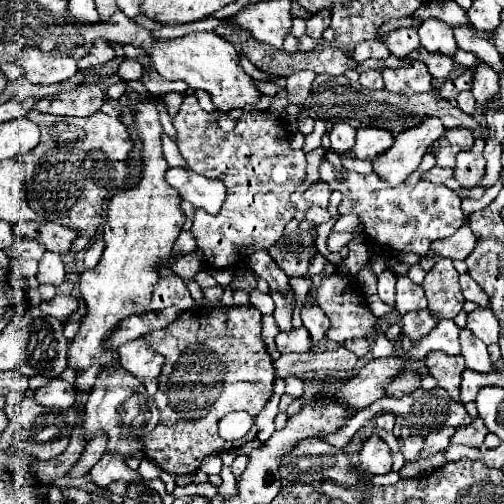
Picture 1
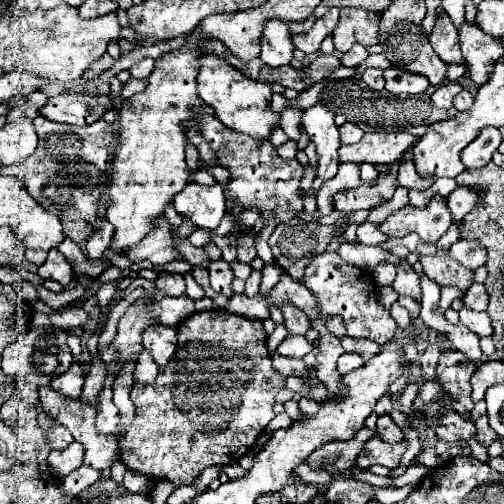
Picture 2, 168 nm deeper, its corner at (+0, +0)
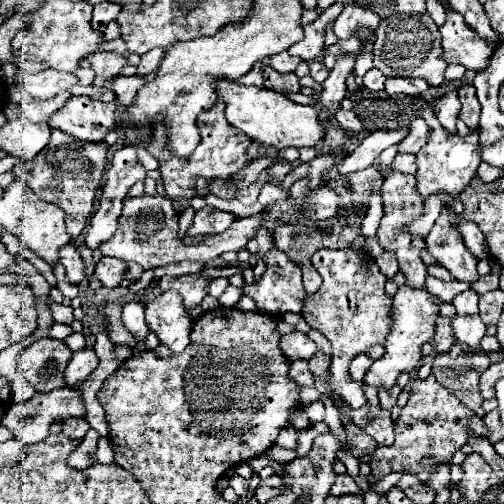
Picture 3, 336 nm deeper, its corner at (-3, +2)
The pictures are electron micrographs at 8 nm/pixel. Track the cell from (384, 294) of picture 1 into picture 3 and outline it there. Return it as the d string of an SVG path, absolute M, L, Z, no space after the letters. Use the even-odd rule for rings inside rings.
M383 251L379 257L375 257L375 261L377 261L377 265L379 265L379 269L383 271L383 275L387 275L389 279L399 271L399 265L397 265L397 259L395 259L395 255L391 253L391 251Z

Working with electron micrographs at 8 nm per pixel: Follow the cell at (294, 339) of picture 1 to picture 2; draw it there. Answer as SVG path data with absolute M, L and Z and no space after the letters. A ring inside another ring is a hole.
M288 335L280 345L278 353L284 357L294 357L294 359L304 359L312 351L312 343L306 341L304 335Z

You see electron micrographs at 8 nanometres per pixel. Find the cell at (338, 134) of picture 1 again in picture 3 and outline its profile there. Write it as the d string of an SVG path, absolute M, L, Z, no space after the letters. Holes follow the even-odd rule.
M339 109L335 113L335 121L347 129L347 131L353 131L353 133L361 133L363 131L363 123L359 121L359 117L353 113L353 111L345 111L345 109Z

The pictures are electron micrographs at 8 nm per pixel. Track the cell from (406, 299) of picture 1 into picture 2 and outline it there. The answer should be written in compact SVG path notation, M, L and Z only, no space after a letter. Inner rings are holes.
M398 269L398 275L392 283L392 289L400 297L412 297L420 301L420 283L418 283L418 273L414 269Z

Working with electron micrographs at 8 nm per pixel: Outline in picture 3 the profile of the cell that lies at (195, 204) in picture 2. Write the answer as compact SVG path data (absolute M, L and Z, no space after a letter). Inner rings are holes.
M201 209L195 213L193 225L189 227L187 235L197 237L197 235L209 235L209 233L223 233L231 225L231 221L235 221L235 215L231 213Z

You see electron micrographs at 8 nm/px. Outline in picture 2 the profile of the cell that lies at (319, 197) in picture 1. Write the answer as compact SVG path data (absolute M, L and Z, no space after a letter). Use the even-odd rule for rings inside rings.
M314 105L304 111L302 127L308 131L310 139L316 145L318 169L316 169L316 177L312 183L312 191L316 193L338 171L340 135L338 135L338 127L334 123L334 115L330 111L326 111L322 105Z

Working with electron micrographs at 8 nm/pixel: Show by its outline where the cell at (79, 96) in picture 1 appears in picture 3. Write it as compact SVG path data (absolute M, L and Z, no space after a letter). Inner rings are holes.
M71 97L51 119L49 127L59 129L77 141L101 143L107 131L115 129L115 103L93 101L89 97Z

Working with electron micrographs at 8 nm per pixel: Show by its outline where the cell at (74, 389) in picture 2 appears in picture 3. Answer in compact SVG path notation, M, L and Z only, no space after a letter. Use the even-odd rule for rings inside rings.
M85 347L77 353L73 353L67 369L65 369L65 381L67 381L67 387L73 387L77 385L79 381L83 381L95 367L97 367L99 359L95 355L95 351L91 347Z

